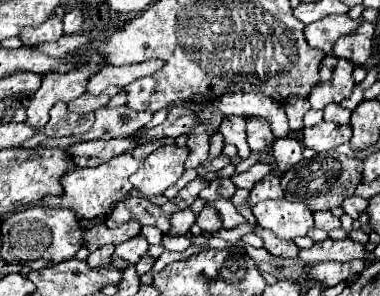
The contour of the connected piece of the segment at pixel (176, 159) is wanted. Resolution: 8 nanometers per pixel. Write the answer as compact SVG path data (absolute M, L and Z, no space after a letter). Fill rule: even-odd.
M157 147L131 175L133 187L145 197L163 195L163 191L175 185L177 179L183 175L183 163L187 159L187 153L187 147Z

